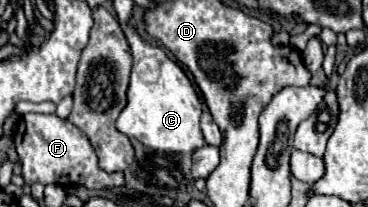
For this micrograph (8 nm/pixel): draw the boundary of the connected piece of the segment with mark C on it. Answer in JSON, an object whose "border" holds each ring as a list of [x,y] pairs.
{"border":[[[126,27],[124,33],[134,55],[134,65],[126,93],[128,101],[116,119],[116,129],[156,151],[192,153],[200,149],[204,145],[204,137],[200,135],[202,103],[190,79],[186,77],[182,67],[164,53],[164,49],[144,43],[132,27]]]}

